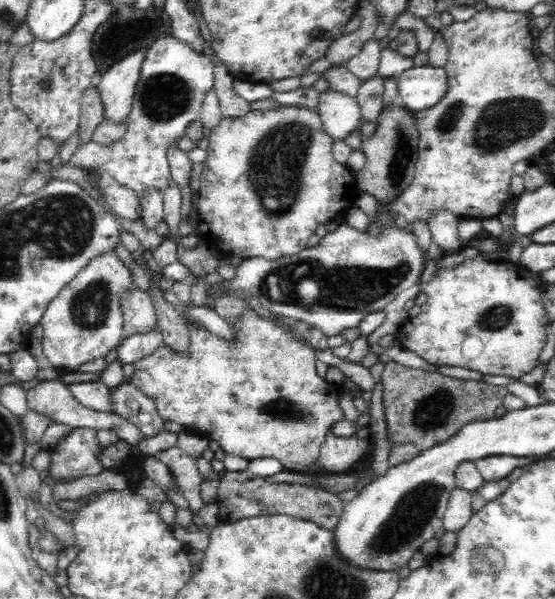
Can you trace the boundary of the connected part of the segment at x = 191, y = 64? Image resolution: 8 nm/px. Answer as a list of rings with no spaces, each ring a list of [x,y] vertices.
[[[175,37],[159,38],[147,51],[136,86],[127,133],[110,146],[93,141],[79,144],[65,164],[84,170],[98,166],[125,189],[135,191],[141,200],[150,187],[165,191],[170,182],[166,151],[185,136],[191,122],[198,120],[203,100],[214,86],[214,65]]]

